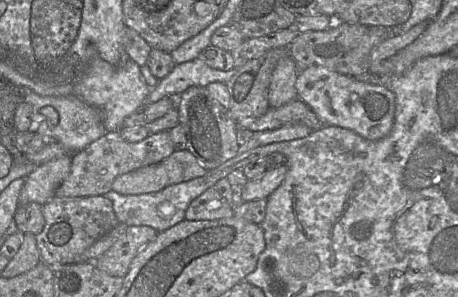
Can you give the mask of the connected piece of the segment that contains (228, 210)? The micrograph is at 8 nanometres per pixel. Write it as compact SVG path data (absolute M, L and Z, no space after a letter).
M210 187L190 203L185 213L185 219L200 221L229 218L234 214L234 207L214 187Z

